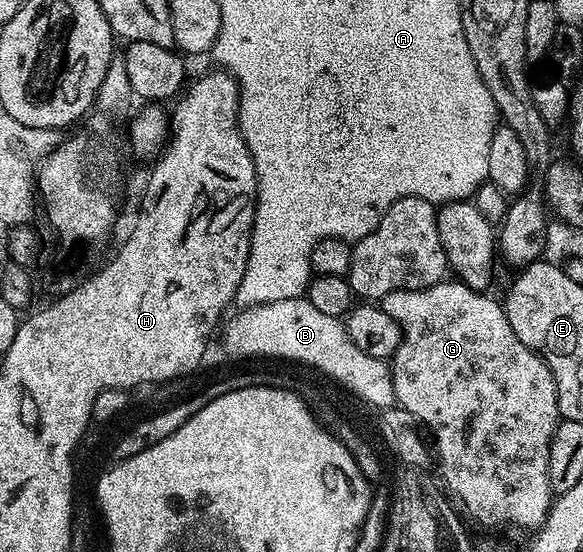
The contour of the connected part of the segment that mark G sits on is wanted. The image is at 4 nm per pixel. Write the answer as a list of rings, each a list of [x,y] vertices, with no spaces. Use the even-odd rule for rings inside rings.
[[[445,279],[439,285],[431,285],[429,289],[399,289],[379,298],[380,309],[399,321],[400,329],[404,332],[398,351],[390,361],[392,382],[399,408],[410,411],[417,422],[424,424],[425,421],[432,428],[432,433],[436,436],[436,449],[440,452],[440,465],[444,468],[444,477],[448,480],[449,487],[452,488],[451,496],[464,504],[463,512],[465,514],[468,512],[478,524],[485,525],[488,529],[513,525],[516,529],[536,531],[548,520],[554,505],[554,486],[552,476],[548,473],[548,460],[552,438],[555,437],[562,421],[560,388],[556,385],[556,374],[553,373],[551,365],[539,353],[532,350],[527,340],[521,339],[514,331],[512,318],[506,312],[505,306],[501,302],[499,305],[494,298],[487,297],[488,295],[487,292],[466,287],[459,279]]]

